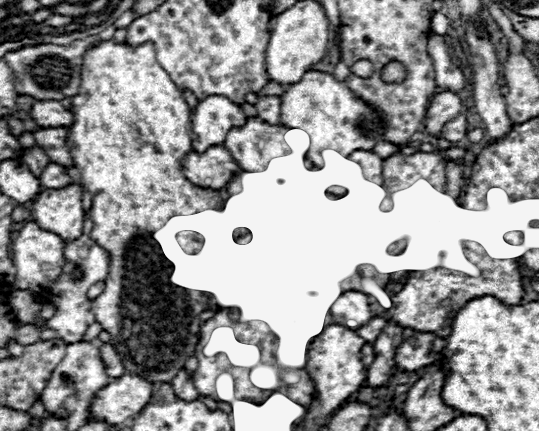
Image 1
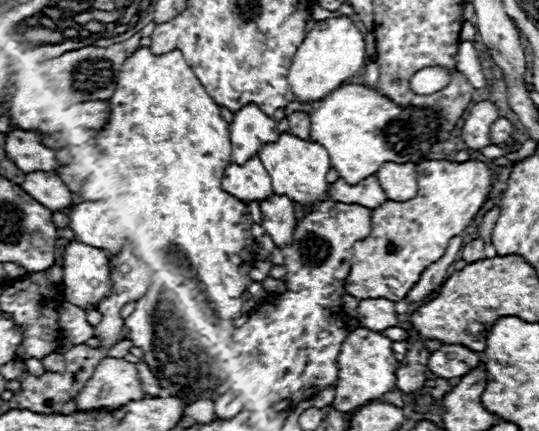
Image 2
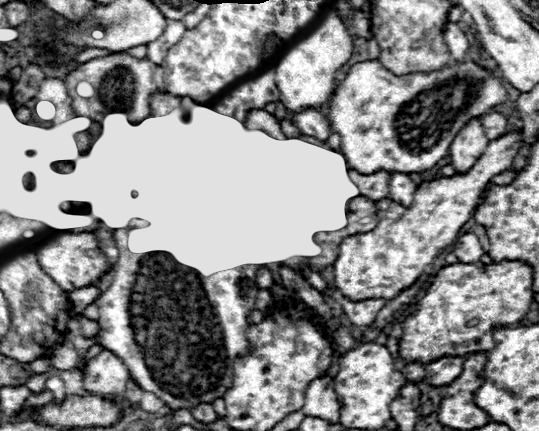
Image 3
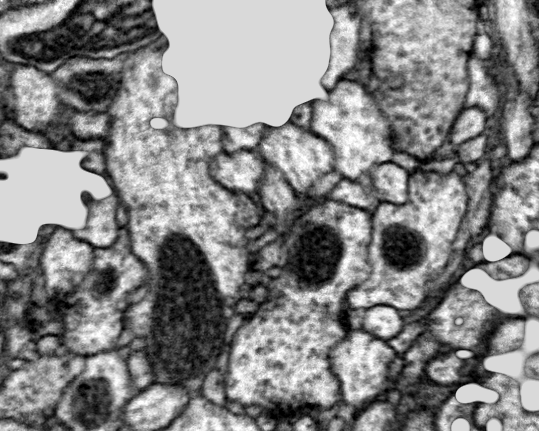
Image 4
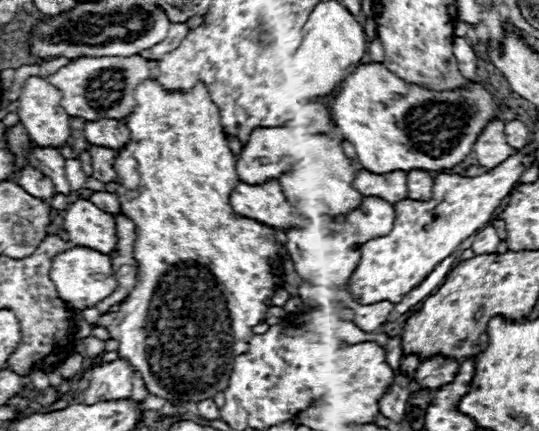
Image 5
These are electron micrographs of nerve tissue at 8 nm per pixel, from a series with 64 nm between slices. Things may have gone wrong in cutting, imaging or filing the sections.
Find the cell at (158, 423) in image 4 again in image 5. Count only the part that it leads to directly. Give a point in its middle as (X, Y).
(77, 425)

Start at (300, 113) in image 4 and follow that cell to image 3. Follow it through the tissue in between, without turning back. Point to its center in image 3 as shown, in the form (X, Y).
(311, 123)

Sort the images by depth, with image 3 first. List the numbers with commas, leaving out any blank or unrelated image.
3, 5, 2, 1, 4

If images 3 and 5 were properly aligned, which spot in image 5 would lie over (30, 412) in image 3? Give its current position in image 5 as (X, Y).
(36, 426)

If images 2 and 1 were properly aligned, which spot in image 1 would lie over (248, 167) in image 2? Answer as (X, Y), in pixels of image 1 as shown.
(216, 160)

